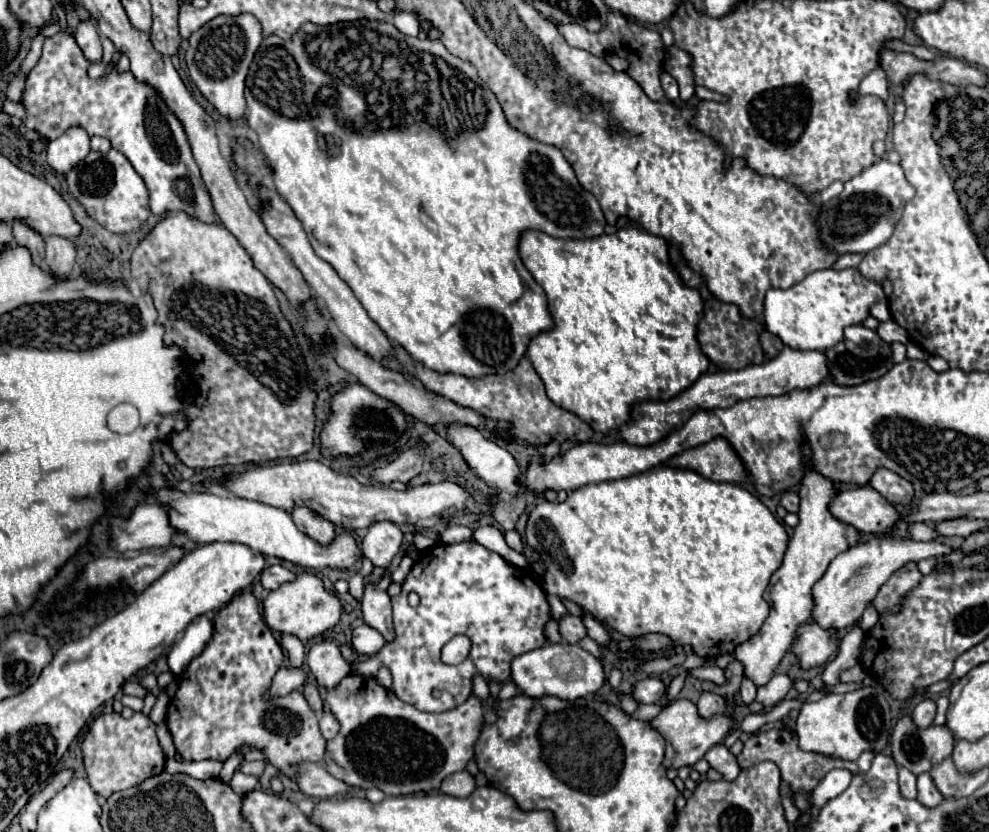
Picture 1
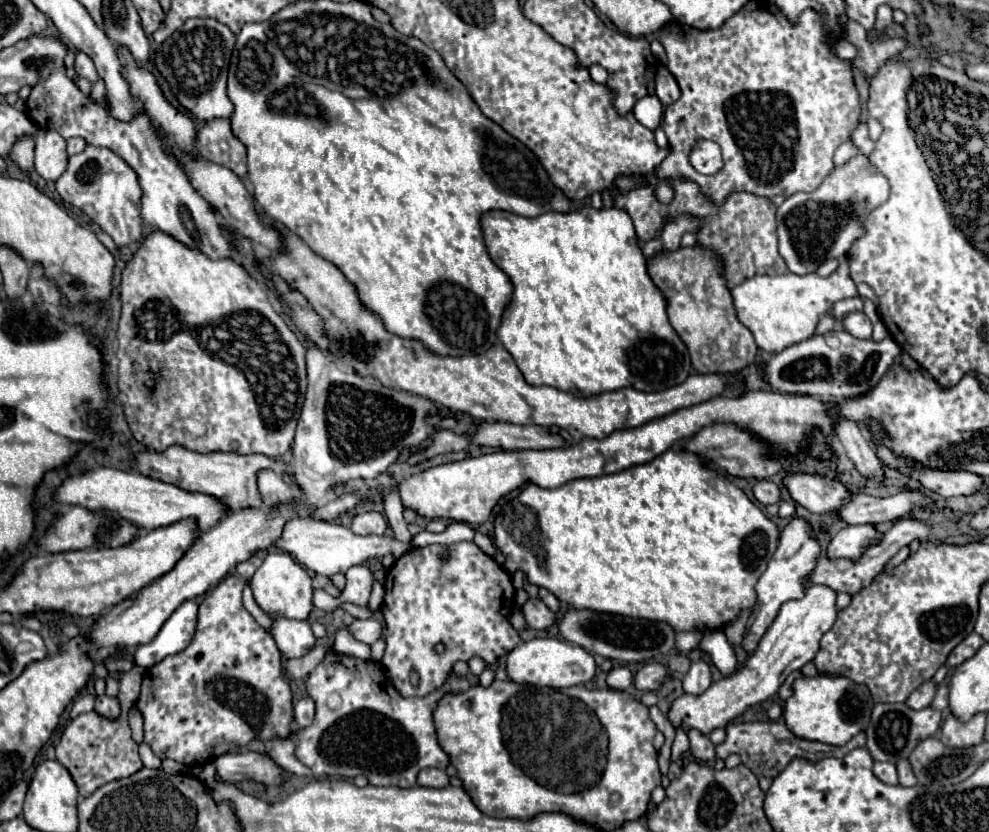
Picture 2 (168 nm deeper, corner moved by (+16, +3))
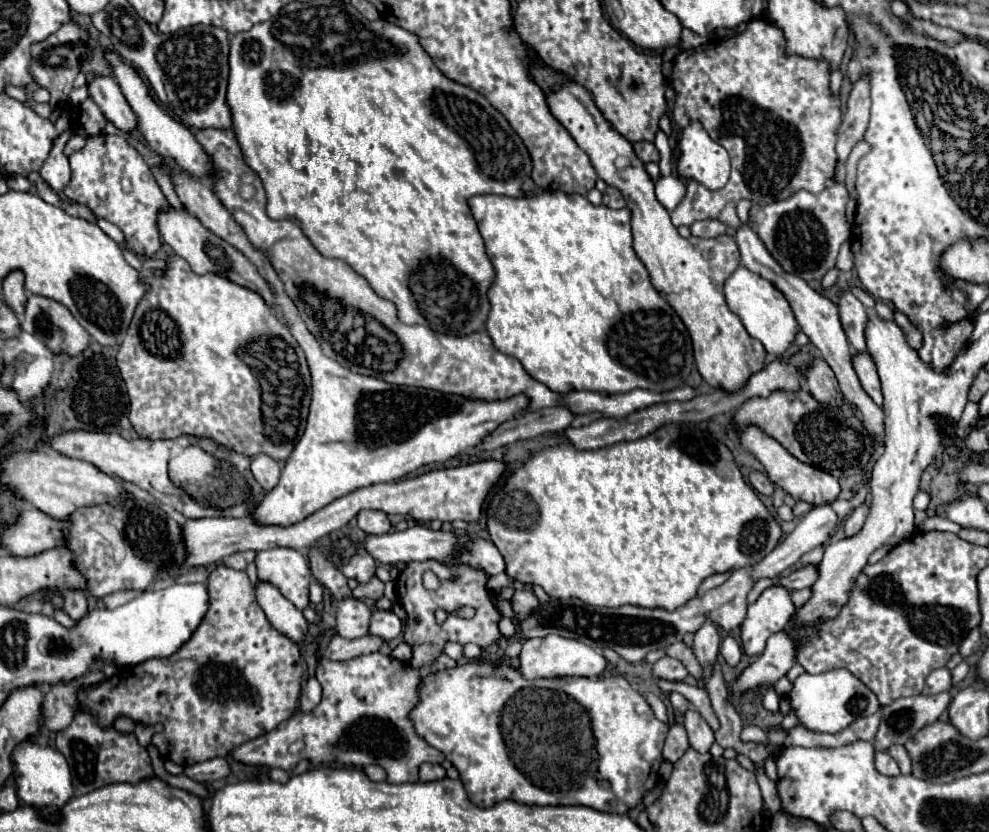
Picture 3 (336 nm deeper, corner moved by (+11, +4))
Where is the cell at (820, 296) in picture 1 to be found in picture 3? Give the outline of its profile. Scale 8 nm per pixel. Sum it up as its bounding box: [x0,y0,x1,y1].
[725,266,801,356]

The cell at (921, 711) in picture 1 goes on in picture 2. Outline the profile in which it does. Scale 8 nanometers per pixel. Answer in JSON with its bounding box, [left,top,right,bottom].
[908,681,936,709]

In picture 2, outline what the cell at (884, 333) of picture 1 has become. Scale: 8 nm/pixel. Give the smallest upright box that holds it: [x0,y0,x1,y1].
[844,311,872,339]

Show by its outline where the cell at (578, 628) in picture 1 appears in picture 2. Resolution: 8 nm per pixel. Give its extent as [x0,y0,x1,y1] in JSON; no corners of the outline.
[522,599,556,629]

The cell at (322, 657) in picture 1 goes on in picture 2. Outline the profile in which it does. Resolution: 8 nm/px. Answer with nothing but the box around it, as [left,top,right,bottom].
[270,617,316,659]

